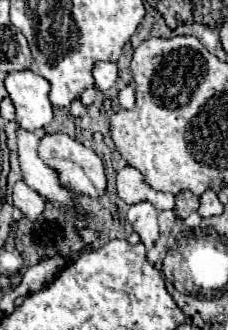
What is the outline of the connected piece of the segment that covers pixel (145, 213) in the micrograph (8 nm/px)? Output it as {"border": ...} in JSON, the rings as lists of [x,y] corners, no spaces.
{"border":[[[141,201],[129,207],[127,219],[133,225],[133,231],[139,233],[141,243],[149,249],[157,237],[159,237],[159,227],[157,227],[157,209],[149,201]]]}

